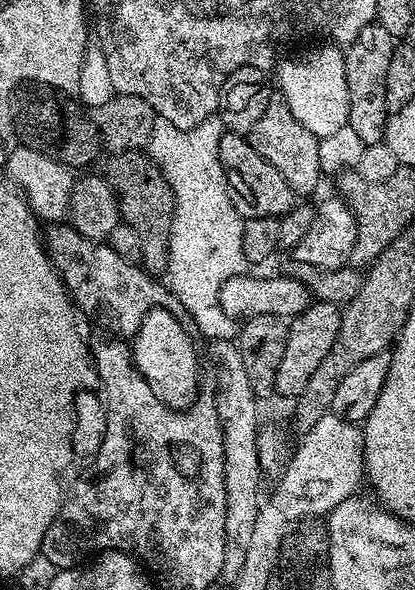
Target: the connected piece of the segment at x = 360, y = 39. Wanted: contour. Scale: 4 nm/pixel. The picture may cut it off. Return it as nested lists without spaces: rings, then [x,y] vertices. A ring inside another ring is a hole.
[[[379,24],[365,25],[344,50],[346,95],[349,100],[347,124],[359,135],[362,146],[379,144],[385,136],[387,110],[385,108],[385,84],[387,67],[391,67],[391,55],[395,48],[394,34]]]

